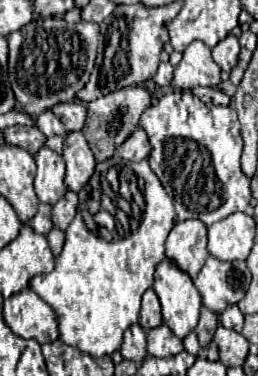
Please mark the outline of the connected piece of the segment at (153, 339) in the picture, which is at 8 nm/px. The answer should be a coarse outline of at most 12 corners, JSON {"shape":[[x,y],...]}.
{"shape":[[162,324],[148,332],[148,354],[172,358],[184,350]]}

